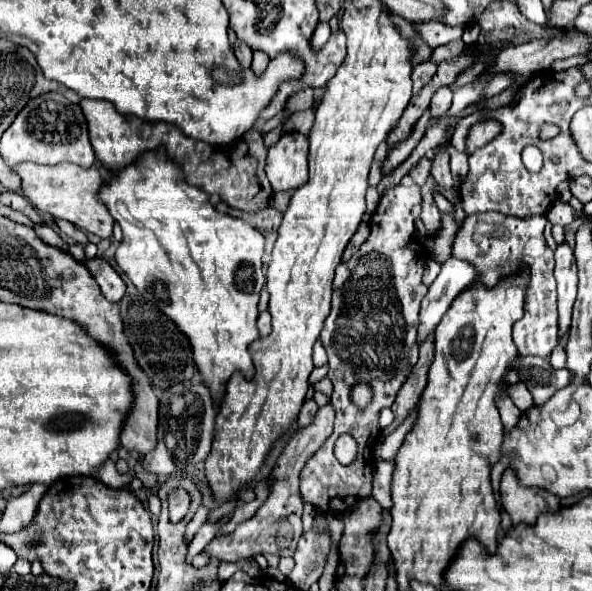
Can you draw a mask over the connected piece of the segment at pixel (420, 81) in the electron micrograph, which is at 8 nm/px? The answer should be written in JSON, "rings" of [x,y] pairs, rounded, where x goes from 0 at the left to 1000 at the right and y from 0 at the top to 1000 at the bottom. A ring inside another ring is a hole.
{"rings":[[[731,105],[704,108],[701,118],[698,118],[698,129],[694,129],[694,135],[698,135],[698,156],[708,156],[728,135],[728,129],[735,125],[735,118],[738,118],[738,108],[731,108]]]}

